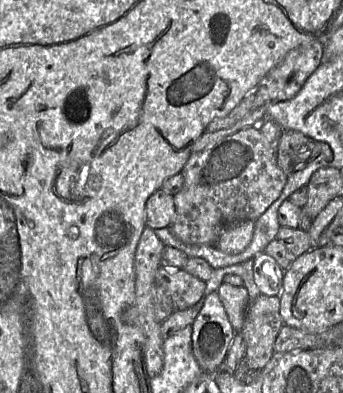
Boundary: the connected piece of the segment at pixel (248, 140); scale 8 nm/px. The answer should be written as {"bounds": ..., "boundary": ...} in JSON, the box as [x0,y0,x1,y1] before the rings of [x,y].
{"bounds":[170,126,287,245],"boundary":[[[258,126],[241,129],[203,151],[192,152],[181,174],[184,182],[179,192],[173,195],[175,216],[170,228],[176,238],[189,245],[215,245],[226,225],[247,220],[255,222],[279,197],[287,182],[287,175],[278,166],[277,155]]]}

